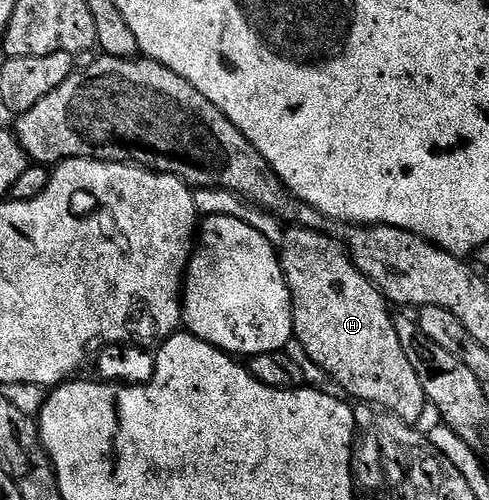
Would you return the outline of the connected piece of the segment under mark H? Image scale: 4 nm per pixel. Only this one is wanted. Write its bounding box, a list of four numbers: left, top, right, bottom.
[281,224,429,423]

